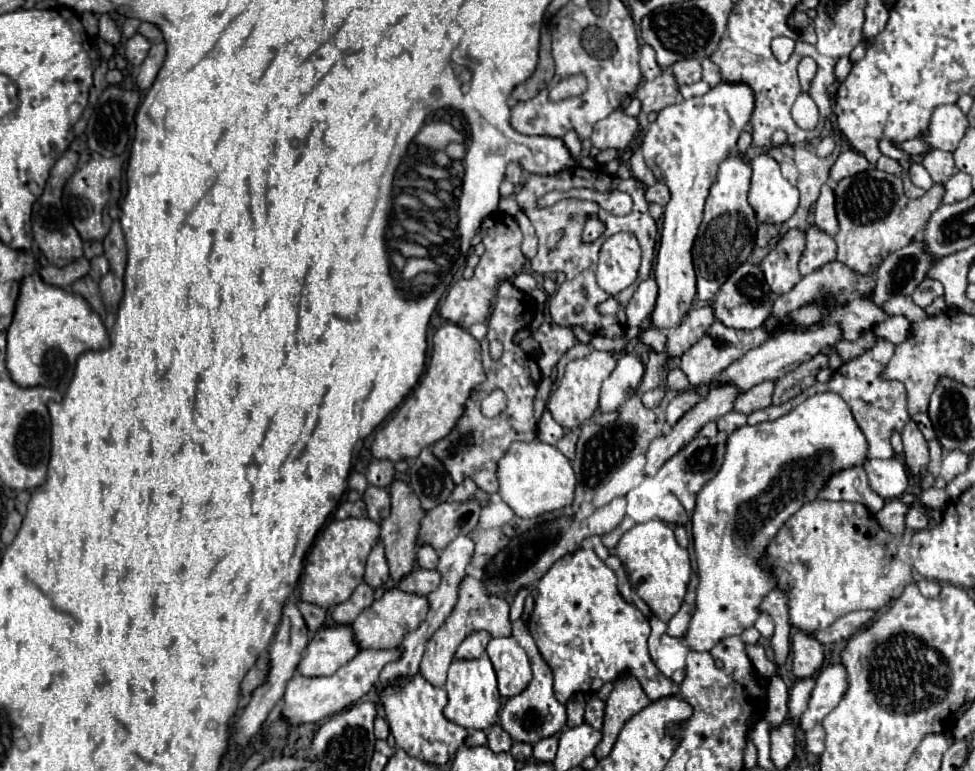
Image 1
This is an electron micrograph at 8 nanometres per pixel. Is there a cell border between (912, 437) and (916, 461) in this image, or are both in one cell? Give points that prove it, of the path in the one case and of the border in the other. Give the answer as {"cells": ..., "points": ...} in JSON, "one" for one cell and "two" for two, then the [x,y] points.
{"cells":"one","points":[[912,450]]}

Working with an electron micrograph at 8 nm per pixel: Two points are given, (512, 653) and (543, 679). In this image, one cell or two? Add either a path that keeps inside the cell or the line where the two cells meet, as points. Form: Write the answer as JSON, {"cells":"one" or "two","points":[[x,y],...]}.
{"cells":"two","points":[[503,700],[523,692],[533,679],[527,653],[512,636]]}

